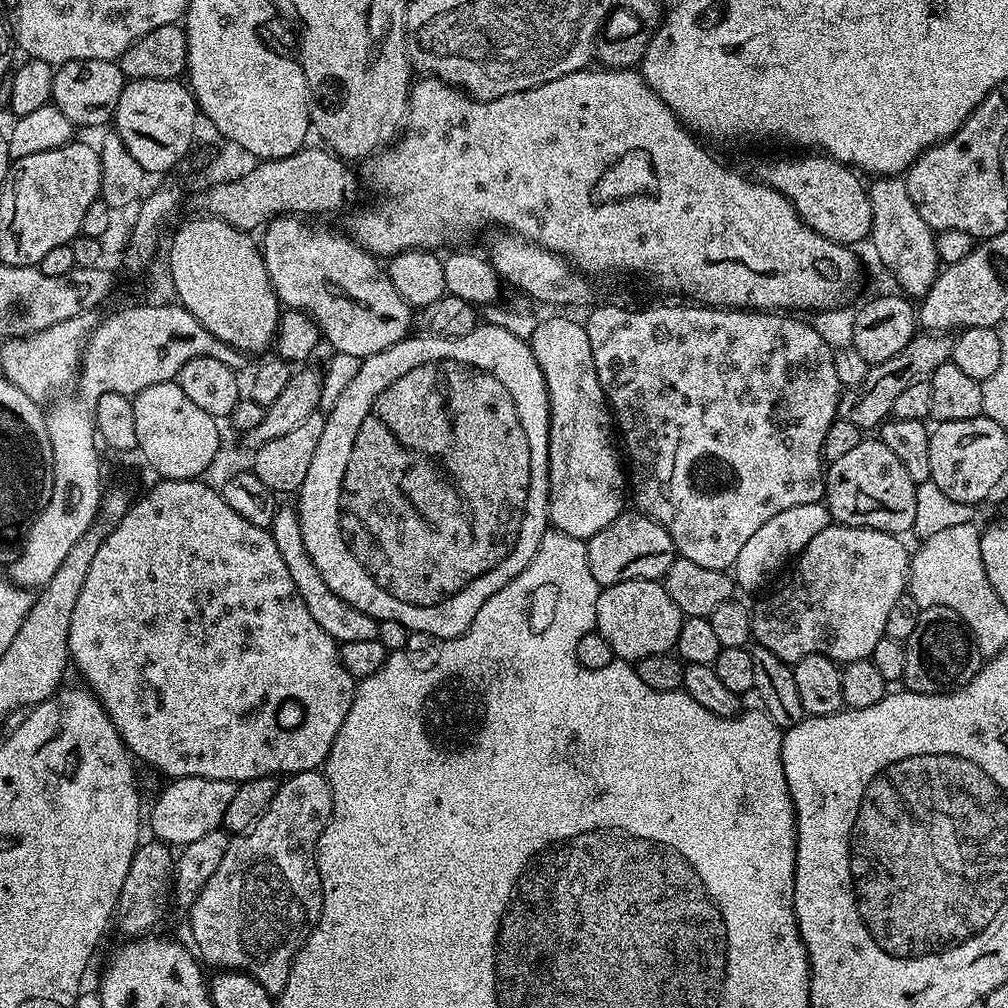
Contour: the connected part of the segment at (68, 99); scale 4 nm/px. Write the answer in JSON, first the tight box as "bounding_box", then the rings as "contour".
{"bounding_box":[52,58,126,128],"contour":[[[86,58],[59,65],[52,73],[52,99],[66,118],[70,118],[73,126],[80,124],[84,128],[96,128],[113,119],[116,115],[118,98],[122,98],[122,90],[126,77],[122,74],[119,63],[114,60]]]}

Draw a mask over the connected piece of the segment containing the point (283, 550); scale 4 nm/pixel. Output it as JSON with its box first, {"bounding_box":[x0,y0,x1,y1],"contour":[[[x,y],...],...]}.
{"bounding_box":[270,507,378,644],"contour":[[[277,507],[274,514],[274,522],[270,529],[274,538],[274,546],[278,546],[278,554],[282,554],[282,562],[286,562],[286,570],[290,570],[290,579],[294,581],[294,586],[298,594],[302,594],[302,602],[306,602],[306,610],[310,610],[310,618],[330,634],[340,644],[346,642],[362,642],[365,638],[377,639],[378,622],[370,614],[362,614],[362,610],[354,610],[348,602],[342,602],[336,594],[322,579],[322,574],[318,574],[318,566],[306,554],[306,542],[302,542],[302,526],[300,525],[300,513],[295,507]]]}

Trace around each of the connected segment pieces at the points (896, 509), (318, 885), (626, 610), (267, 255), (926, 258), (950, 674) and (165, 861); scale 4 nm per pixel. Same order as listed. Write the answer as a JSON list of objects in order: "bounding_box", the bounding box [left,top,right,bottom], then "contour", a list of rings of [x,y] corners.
[{"bounding_box":[823,438,918,534],"contour":[[[864,438],[858,446],[854,446],[854,450],[850,450],[843,458],[833,460],[827,465],[823,503],[827,504],[828,512],[837,524],[908,534],[914,526],[917,487],[918,485],[910,478],[910,474],[906,474],[902,462],[898,462],[898,457],[881,440]]]},{"bounding_box":[187,771,332,998],"contour":[[[323,771],[294,772],[287,778],[280,780],[278,794],[274,794],[274,802],[266,810],[266,814],[262,814],[259,822],[249,832],[233,835],[229,839],[228,849],[218,866],[218,870],[214,870],[214,874],[210,874],[210,878],[202,886],[200,893],[197,894],[195,902],[187,909],[188,924],[192,927],[192,940],[196,943],[197,948],[195,948],[195,951],[198,953],[199,959],[209,969],[212,967],[212,970],[245,972],[247,976],[257,980],[273,998],[279,996],[290,978],[290,970],[292,969],[294,958],[299,954],[303,944],[308,941],[308,935],[315,930],[316,924],[322,914],[322,882],[320,881],[320,871],[316,865],[316,847],[318,846],[318,838],[324,829],[324,824],[330,818],[331,813],[332,791],[330,790],[328,777],[324,775]]]},{"bounding_box":[595,580,685,662],"contour":[[[627,580],[601,587],[596,603],[595,631],[599,632],[602,638],[606,638],[606,642],[610,642],[610,650],[617,661],[635,662],[650,658],[650,654],[672,652],[678,642],[678,630],[682,630],[685,618],[678,606],[674,606],[674,598],[666,594],[663,583],[654,580]]]},{"bounding_box":[262,214,414,358],"contour":[[[296,214],[277,216],[268,221],[262,232],[266,274],[281,305],[288,310],[308,313],[320,327],[320,335],[332,352],[363,358],[408,339],[413,331],[414,309],[400,297],[398,290],[394,290],[394,282],[390,282],[385,265],[373,253],[360,247],[351,235],[343,231],[331,232],[320,224],[307,224],[304,220],[307,219]]]},{"bounding_box":[867,176,940,298],"contour":[[[896,176],[876,178],[867,185],[872,207],[872,235],[870,245],[884,268],[892,272],[901,293],[908,298],[922,298],[936,281],[940,259],[936,253],[936,238],[930,226],[922,222],[918,206],[910,198],[910,190],[903,179]]]},{"bounding_box":[903,606,982,694],"contour":[[[946,606],[920,609],[918,626],[914,634],[904,644],[906,650],[906,670],[903,687],[910,692],[938,694],[953,692],[955,688],[966,686],[974,674],[978,674],[982,657],[976,641],[972,639],[958,613]]]},{"bounding_box":[114,838,174,938],"contour":[[[148,838],[137,847],[134,858],[130,862],[130,870],[126,870],[126,882],[122,882],[122,894],[118,894],[114,928],[121,932],[124,938],[139,938],[153,931],[152,928],[160,920],[160,915],[168,908],[168,899],[174,896],[174,852],[169,845],[158,839]]]}]

